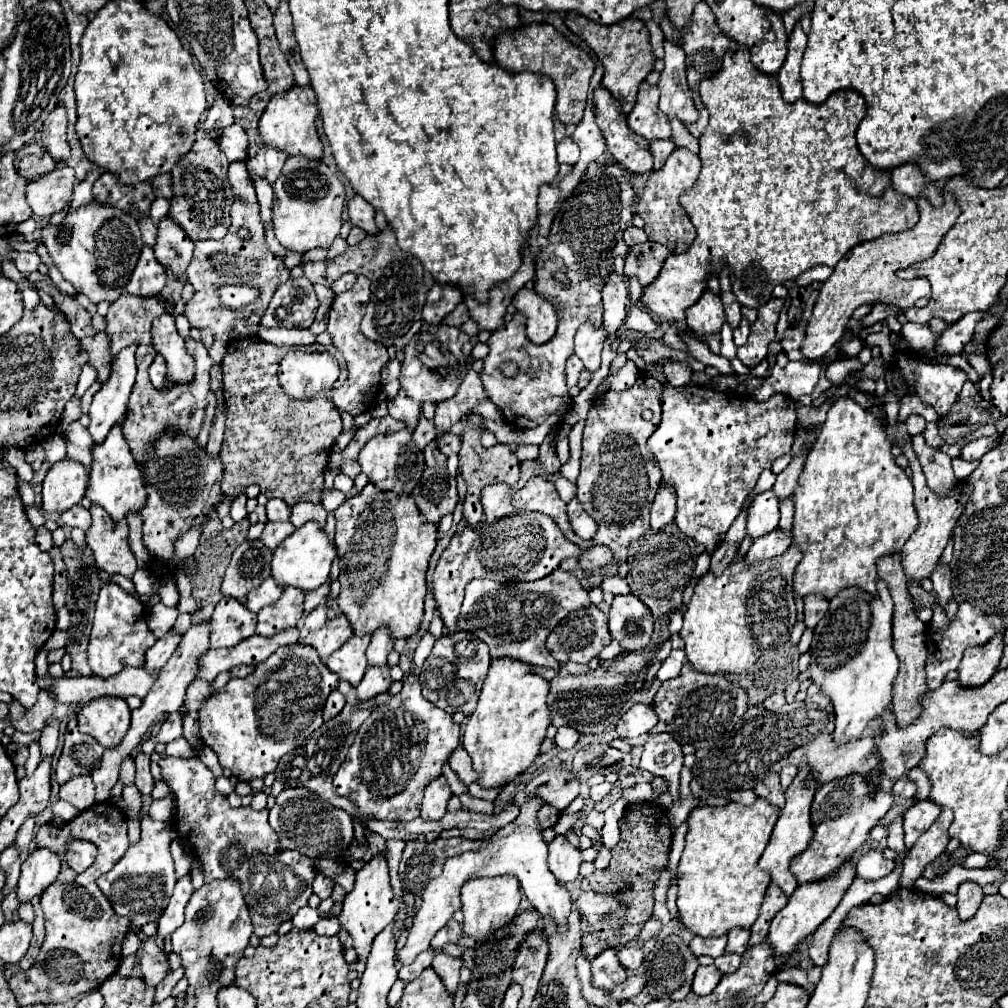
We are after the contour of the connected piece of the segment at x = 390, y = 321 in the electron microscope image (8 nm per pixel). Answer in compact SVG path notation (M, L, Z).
M390 226L382 230L378 236L364 238L356 246L348 246L346 252L326 260L326 272L330 286L346 272L366 274L372 280L372 300L366 306L360 328L366 338L384 346L394 344L396 338L404 336L410 330L410 326L422 318L420 312L424 308L426 294L434 284L432 276L424 272L422 264L414 256L408 256L398 248L396 234Z

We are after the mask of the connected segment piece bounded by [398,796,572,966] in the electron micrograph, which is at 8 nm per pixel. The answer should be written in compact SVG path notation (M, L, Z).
M532 796L528 798L522 808L518 818L502 828L496 836L492 836L486 844L482 844L478 850L464 852L460 856L448 858L444 864L444 872L438 878L432 878L428 886L422 892L422 904L412 920L412 928L408 930L408 940L404 948L398 952L398 960L406 966L416 960L416 956L424 950L428 950L434 934L446 926L446 922L452 918L452 914L460 908L460 888L466 880L476 878L476 876L504 876L504 874L516 874L524 894L528 896L530 904L536 904L538 912L542 916L550 914L554 916L558 924L558 932L566 932L566 916L570 914L572 906L572 896L564 884L556 880L556 876L548 870L546 856L548 856L548 844L542 838L542 828L538 822L538 810L542 808L542 800Z

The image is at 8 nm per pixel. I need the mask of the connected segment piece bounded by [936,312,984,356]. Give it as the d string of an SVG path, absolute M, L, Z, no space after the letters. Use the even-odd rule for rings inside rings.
M972 312L972 314L966 314L960 322L954 322L948 330L944 330L944 336L936 342L936 354L938 356L960 354L966 342L970 342L976 322L982 318L984 318L982 312Z

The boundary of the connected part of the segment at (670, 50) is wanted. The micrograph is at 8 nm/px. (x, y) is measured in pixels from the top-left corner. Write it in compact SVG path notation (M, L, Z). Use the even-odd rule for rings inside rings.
M664 42L664 70L658 82L660 88L660 110L666 116L676 116L682 122L696 122L698 110L692 102L692 92L686 82L686 54L682 46L674 42Z

